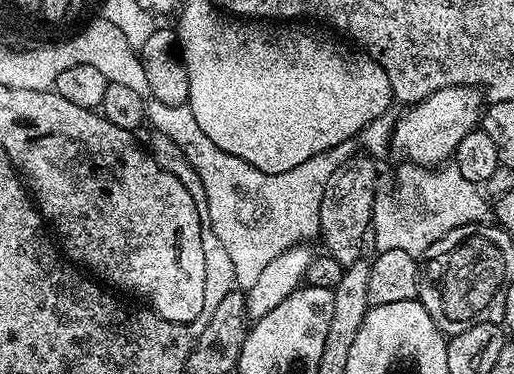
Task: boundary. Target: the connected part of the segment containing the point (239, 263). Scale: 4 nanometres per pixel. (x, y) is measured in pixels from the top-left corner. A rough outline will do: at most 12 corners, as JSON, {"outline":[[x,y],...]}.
{"outline":[[188,104],[147,122],[195,168],[242,291],[318,237],[347,141],[268,174],[211,144]]}

